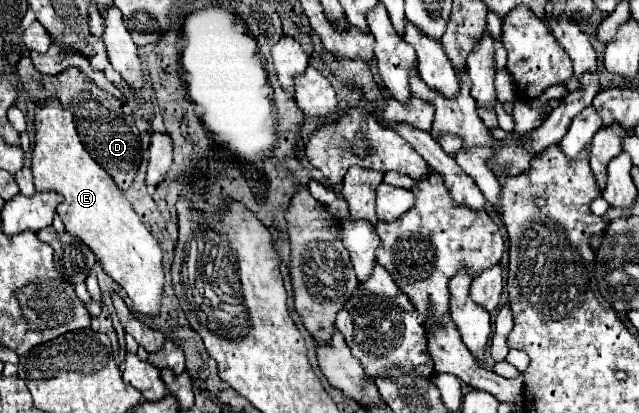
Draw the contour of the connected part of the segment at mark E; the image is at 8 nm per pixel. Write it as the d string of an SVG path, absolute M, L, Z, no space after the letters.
M45 100L43 106L35 108L31 172L35 190L53 190L63 196L57 214L61 216L65 230L81 238L95 252L103 270L127 292L139 314L157 316L163 296L161 248L133 212L113 178L83 148L71 112L65 110L59 100Z

